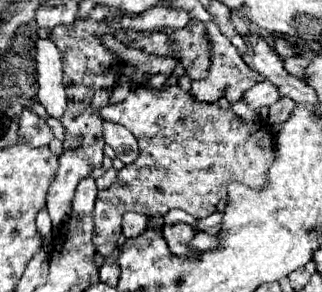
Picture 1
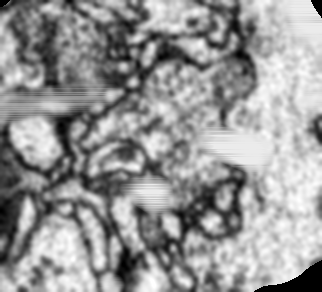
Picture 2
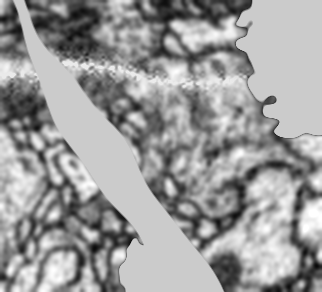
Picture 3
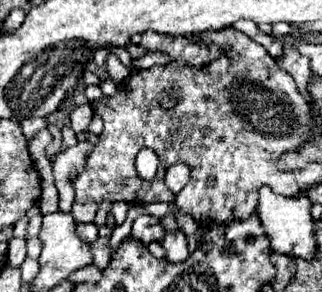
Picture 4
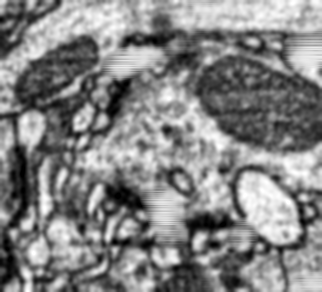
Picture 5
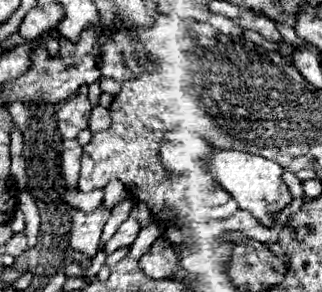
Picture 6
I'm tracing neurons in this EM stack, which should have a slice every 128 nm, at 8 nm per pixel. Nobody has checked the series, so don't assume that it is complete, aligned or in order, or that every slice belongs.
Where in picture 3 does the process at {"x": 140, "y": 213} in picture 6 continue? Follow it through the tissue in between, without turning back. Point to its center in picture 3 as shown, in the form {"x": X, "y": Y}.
{"x": 206, "y": 228}

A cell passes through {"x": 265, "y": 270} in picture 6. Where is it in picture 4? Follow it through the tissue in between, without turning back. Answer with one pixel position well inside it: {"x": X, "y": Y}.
{"x": 285, "y": 274}

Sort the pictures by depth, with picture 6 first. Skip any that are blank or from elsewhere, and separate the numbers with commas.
6, 5, 4, 3, 2, 1

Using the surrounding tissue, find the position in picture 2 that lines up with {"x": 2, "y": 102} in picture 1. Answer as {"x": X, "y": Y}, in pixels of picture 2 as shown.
{"x": 0, "y": 203}

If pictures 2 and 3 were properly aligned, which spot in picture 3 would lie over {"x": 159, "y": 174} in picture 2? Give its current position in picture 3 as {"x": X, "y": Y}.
{"x": 164, "y": 164}

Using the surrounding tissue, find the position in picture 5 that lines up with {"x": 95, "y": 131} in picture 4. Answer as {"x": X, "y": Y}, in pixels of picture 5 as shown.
{"x": 95, "y": 129}

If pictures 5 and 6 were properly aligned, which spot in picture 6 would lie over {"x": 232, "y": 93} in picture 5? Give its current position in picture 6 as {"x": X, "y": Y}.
{"x": 237, "y": 92}

